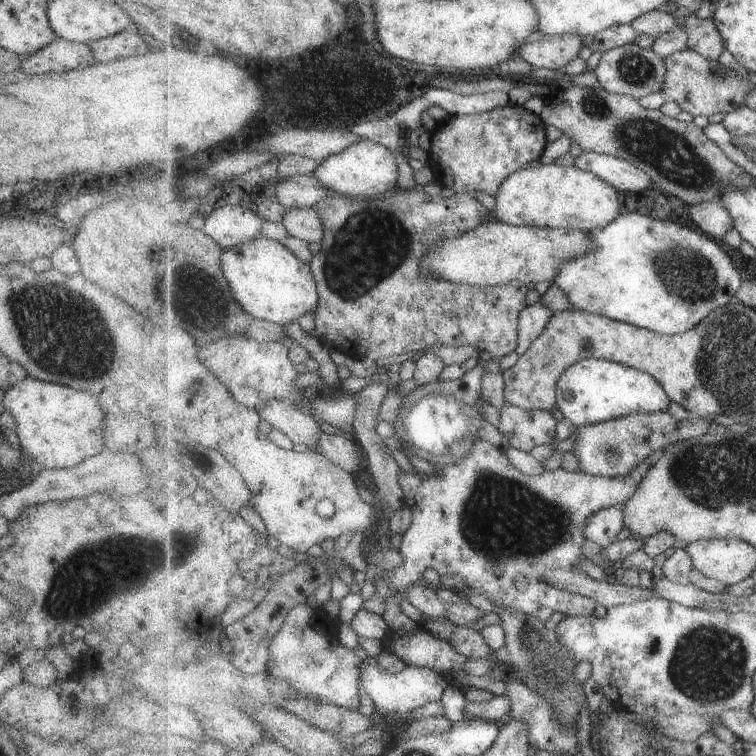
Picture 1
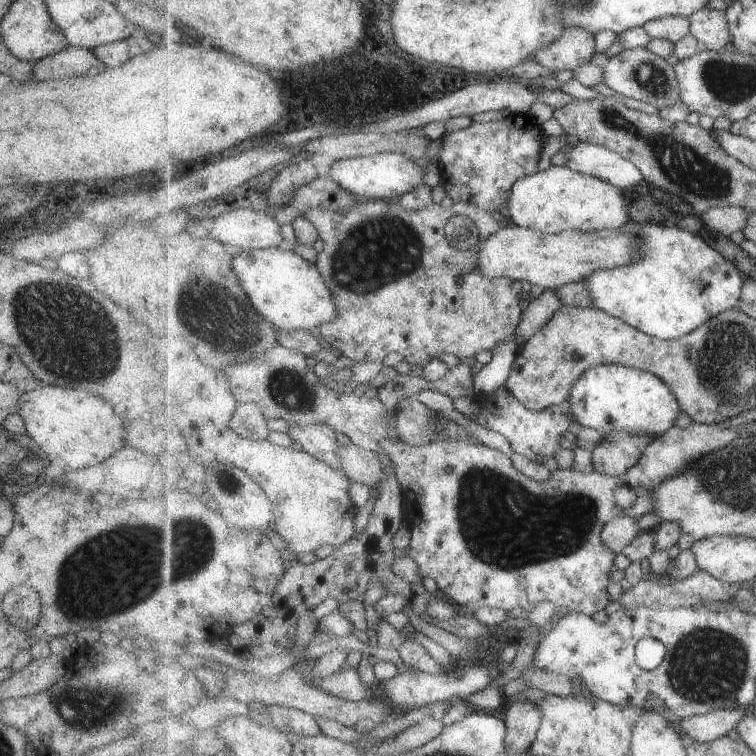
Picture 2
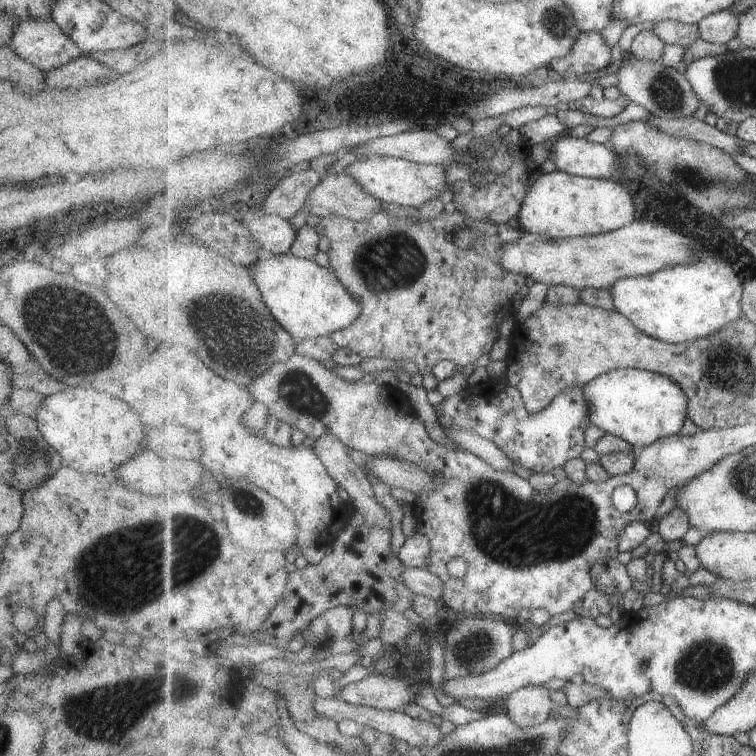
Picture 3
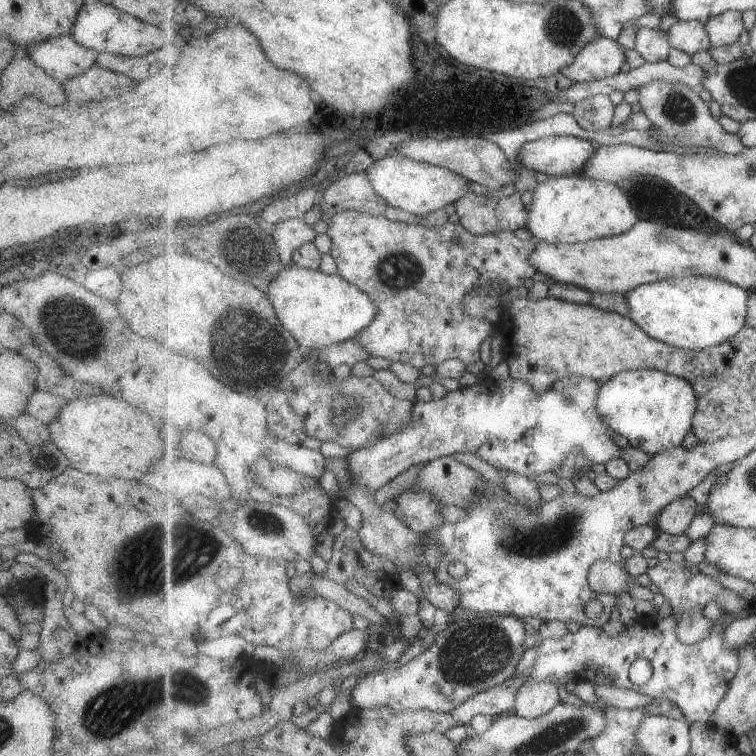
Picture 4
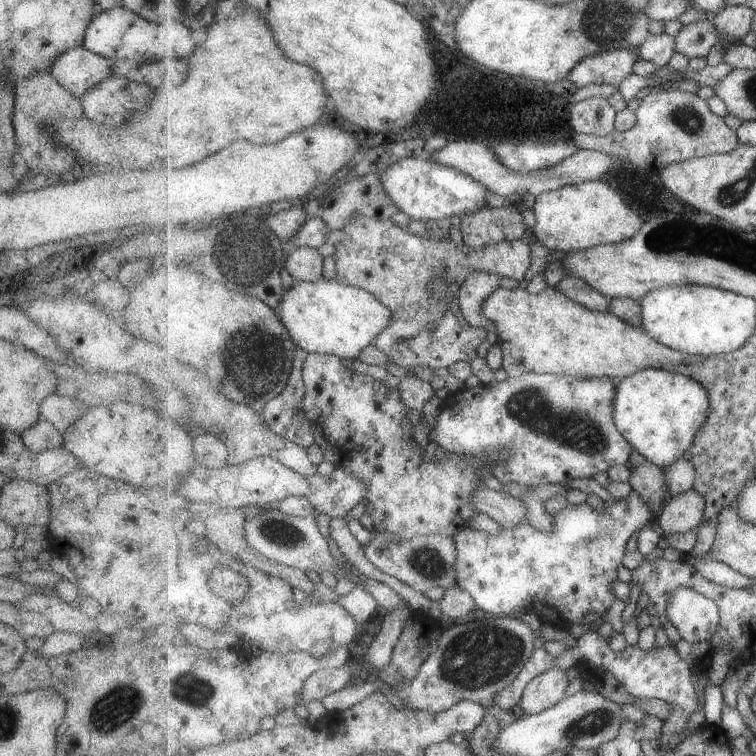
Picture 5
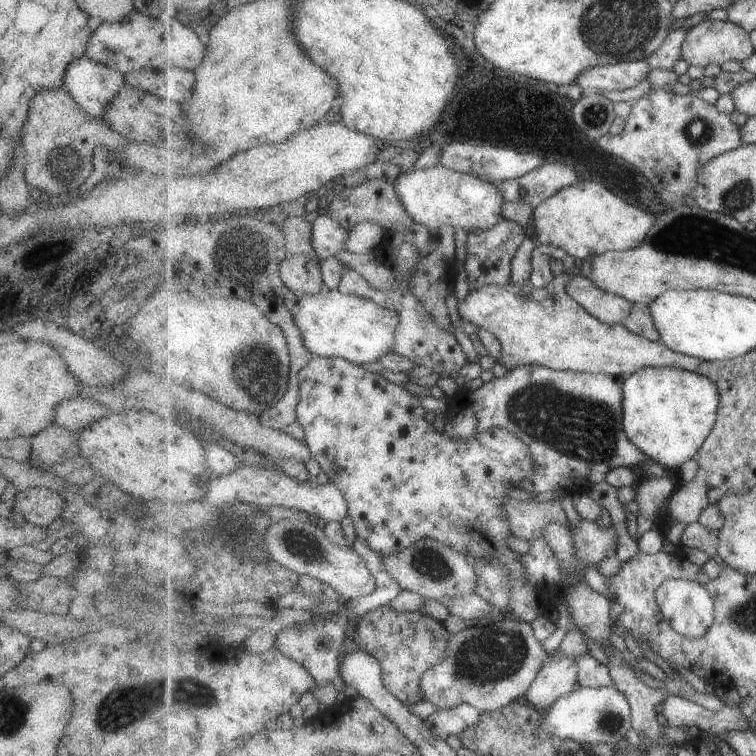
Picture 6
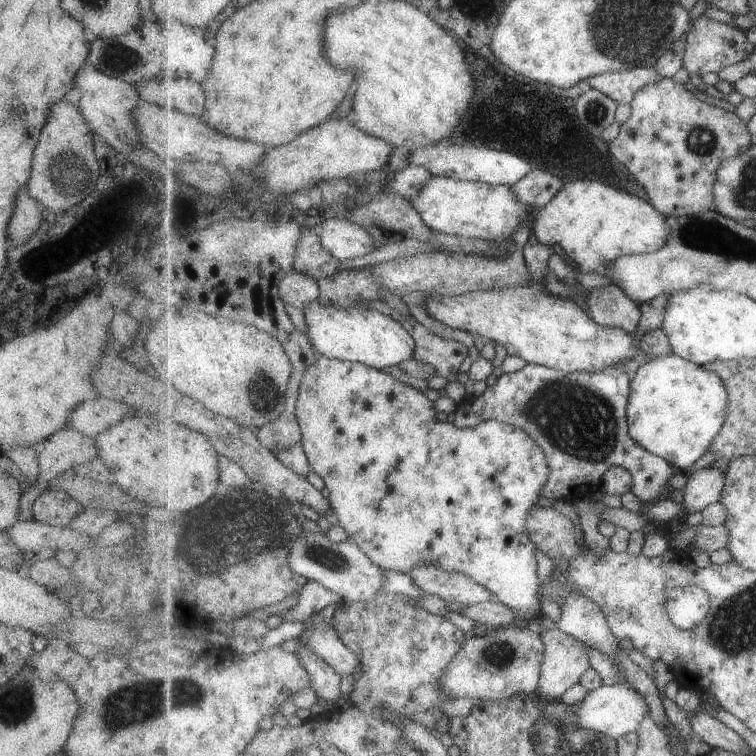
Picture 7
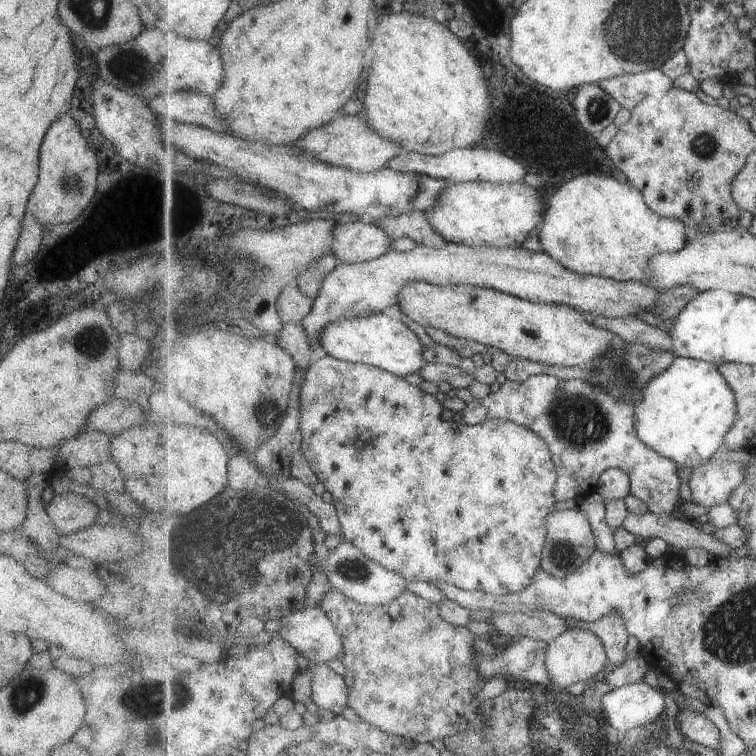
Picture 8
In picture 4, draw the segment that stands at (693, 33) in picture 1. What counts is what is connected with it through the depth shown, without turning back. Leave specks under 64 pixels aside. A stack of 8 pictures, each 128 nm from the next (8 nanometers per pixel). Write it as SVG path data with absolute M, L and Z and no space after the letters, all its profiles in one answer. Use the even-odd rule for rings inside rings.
M728 10L714 19L708 20L708 30L713 47L727 46L737 42L743 34L743 14L741 11Z

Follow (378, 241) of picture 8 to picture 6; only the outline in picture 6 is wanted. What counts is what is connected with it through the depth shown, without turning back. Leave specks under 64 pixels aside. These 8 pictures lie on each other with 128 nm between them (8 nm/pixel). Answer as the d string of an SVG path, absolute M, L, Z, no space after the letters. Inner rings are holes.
M330 215L318 216L312 224L313 250L323 260L333 257L345 248L350 238L349 230Z

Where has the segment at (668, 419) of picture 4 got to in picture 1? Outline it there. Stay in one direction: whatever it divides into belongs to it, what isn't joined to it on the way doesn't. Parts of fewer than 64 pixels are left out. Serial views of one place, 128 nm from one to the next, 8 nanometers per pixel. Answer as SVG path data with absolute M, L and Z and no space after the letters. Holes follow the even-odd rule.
M593 357L580 360L561 375L557 396L558 410L575 427L622 419L634 413L664 413L669 410L672 401L666 389L651 373Z

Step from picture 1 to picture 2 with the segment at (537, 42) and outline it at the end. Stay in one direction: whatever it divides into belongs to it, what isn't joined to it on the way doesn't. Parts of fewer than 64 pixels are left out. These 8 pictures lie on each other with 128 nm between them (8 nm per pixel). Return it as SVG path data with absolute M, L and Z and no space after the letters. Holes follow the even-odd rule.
M567 26L563 36L550 47L540 49L533 59L551 72L574 71L595 56L595 36L587 29Z

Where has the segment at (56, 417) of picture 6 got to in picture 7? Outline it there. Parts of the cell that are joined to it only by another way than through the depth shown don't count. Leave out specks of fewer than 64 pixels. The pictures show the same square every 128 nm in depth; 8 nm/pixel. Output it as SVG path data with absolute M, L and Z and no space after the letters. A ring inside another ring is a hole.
M105 397L79 403L68 416L68 426L88 437L117 424L127 414L123 402L113 402Z

